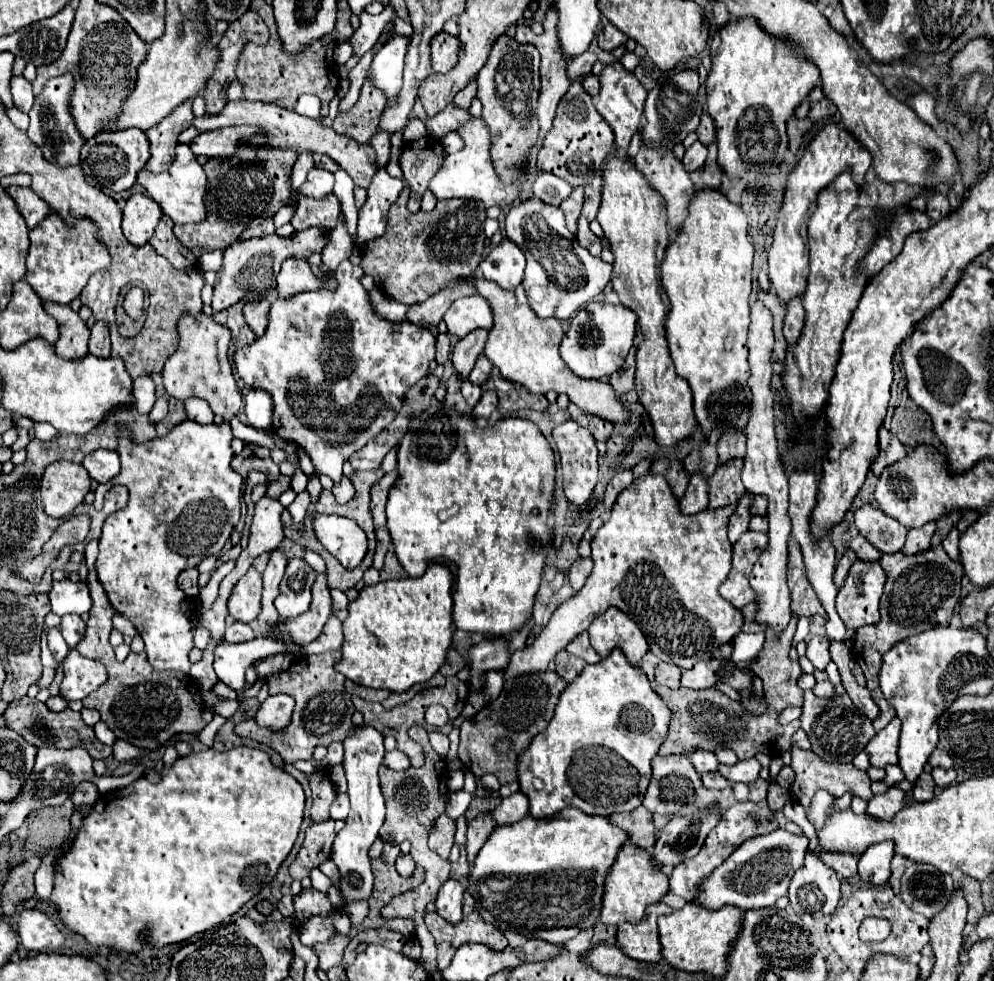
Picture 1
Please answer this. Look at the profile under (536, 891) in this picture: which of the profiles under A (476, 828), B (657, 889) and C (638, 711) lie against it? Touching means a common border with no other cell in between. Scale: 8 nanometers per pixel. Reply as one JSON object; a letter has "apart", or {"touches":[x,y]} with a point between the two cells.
{"A":{"touches":[482,846]},"B":{"touches":[605,880]},"C":{"touches":[568,806]}}

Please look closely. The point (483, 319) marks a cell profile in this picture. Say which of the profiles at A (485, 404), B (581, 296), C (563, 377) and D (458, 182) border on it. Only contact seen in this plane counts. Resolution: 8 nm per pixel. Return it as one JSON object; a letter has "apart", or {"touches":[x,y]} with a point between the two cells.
{"A":"apart","B":"apart","C":{"touches":[490,306]},"D":"apart"}

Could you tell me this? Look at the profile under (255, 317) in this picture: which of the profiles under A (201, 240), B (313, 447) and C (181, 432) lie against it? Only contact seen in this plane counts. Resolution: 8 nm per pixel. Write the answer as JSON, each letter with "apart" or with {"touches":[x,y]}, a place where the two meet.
{"A":"apart","B":{"touches":[267,321]},"C":"apart"}

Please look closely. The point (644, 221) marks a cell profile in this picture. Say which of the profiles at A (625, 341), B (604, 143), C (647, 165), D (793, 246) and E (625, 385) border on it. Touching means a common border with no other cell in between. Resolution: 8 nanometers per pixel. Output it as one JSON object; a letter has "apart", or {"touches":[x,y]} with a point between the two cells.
{"A":{"touches":[634,312]},"B":{"touches":[604,163]},"C":{"touches":[656,192]},"D":"apart","E":{"touches":[634,377]}}

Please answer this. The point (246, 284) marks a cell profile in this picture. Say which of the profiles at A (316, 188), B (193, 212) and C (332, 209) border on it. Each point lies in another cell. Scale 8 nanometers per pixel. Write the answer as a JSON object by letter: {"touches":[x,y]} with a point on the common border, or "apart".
{"A":"apart","B":"apart","C":{"touches":[314,226]}}

